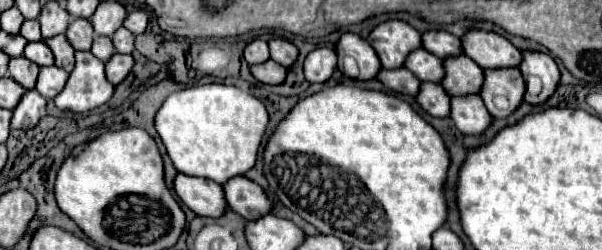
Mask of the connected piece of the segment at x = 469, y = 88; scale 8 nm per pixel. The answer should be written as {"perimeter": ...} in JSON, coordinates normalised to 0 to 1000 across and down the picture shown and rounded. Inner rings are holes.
{"perimeter":[[[759,224],[739,240],[739,320],[733,344],[746,368],[746,384],[779,384],[799,376],[802,352],[802,280],[786,256],[779,224]]]}

